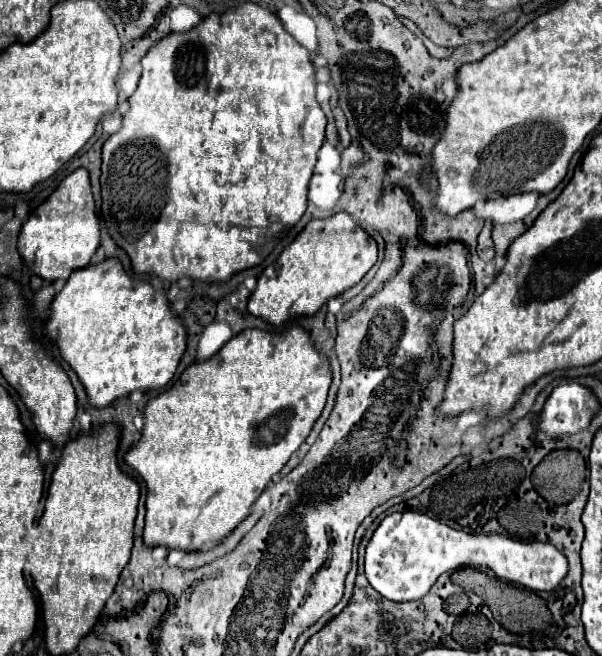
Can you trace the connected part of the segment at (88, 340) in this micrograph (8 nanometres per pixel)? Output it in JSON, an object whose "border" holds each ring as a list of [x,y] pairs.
{"border":[[[106,259],[98,265],[88,265],[70,275],[64,289],[50,305],[48,335],[58,341],[62,359],[76,371],[86,387],[88,399],[96,407],[106,407],[114,399],[136,389],[160,389],[174,377],[180,357],[186,351],[186,327],[172,313],[166,287],[156,289],[152,283],[134,281],[124,271],[118,259]]]}

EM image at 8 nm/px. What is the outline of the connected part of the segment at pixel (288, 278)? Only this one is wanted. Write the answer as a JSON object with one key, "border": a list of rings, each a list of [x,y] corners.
{"border":[[[340,211],[328,219],[312,219],[298,237],[258,277],[248,311],[272,325],[282,325],[294,315],[314,315],[330,297],[354,287],[376,263],[378,245],[362,227]]]}

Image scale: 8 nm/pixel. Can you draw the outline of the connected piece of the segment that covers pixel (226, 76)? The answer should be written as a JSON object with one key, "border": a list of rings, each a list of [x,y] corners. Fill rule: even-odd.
{"border":[[[252,1],[226,9],[220,17],[218,13],[210,13],[190,31],[170,33],[160,39],[142,59],[142,77],[138,89],[130,97],[130,109],[124,115],[124,123],[102,147],[102,219],[106,221],[112,239],[130,255],[132,269],[136,273],[156,273],[160,279],[172,283],[182,277],[226,281],[234,273],[262,263],[280,233],[298,223],[304,215],[308,183],[314,173],[316,153],[324,141],[324,129],[326,115],[316,101],[316,69],[310,59],[310,51],[282,27],[278,15]]]}

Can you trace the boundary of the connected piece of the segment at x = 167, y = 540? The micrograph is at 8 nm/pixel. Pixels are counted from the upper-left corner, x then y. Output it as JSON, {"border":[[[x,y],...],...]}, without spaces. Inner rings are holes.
{"border":[[[294,323],[282,333],[244,329],[210,359],[194,361],[170,389],[150,399],[144,409],[142,439],[124,457],[148,487],[146,545],[198,551],[230,535],[248,517],[252,503],[272,477],[282,471],[292,453],[306,441],[324,409],[330,383],[328,357],[314,347],[310,333]]]}

